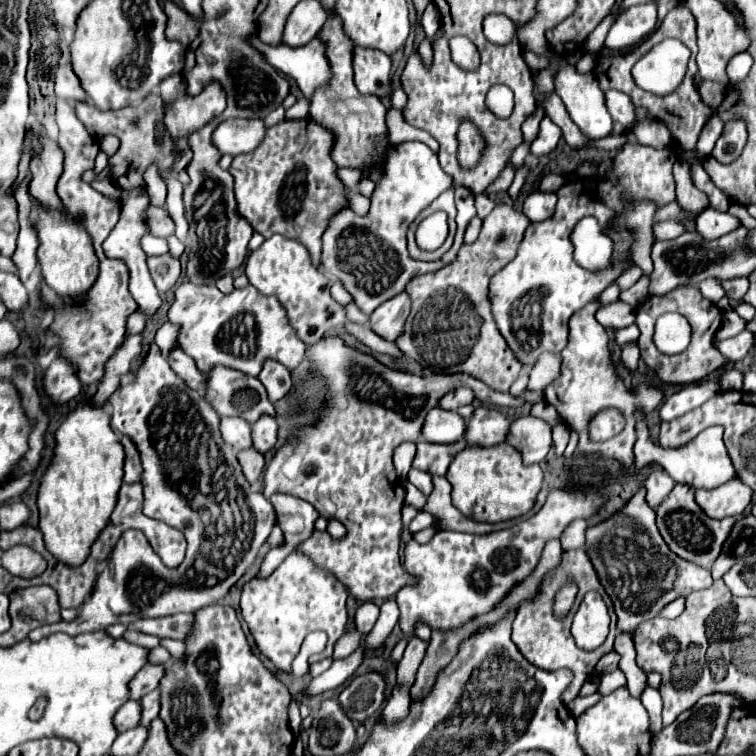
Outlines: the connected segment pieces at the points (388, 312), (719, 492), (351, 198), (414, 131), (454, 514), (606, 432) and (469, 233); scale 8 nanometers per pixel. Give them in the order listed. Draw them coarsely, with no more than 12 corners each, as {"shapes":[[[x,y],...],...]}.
{"shapes":[[[406,292],[372,312],[370,324],[384,340],[396,342],[410,314]],[[738,478],[712,490],[696,490],[710,518],[738,516],[752,490]],[[354,188],[346,189],[350,208],[365,216],[369,199]],[[390,109],[386,124],[391,145],[406,141],[428,144],[438,152],[439,144],[424,130],[414,128],[402,109]],[[434,476],[424,512],[436,530],[488,534],[506,528],[482,524],[454,508],[448,478]],[[604,408],[590,418],[592,442],[604,442],[620,432],[624,416]],[[472,218],[464,240],[470,244],[478,238],[480,234],[480,218]]]}

